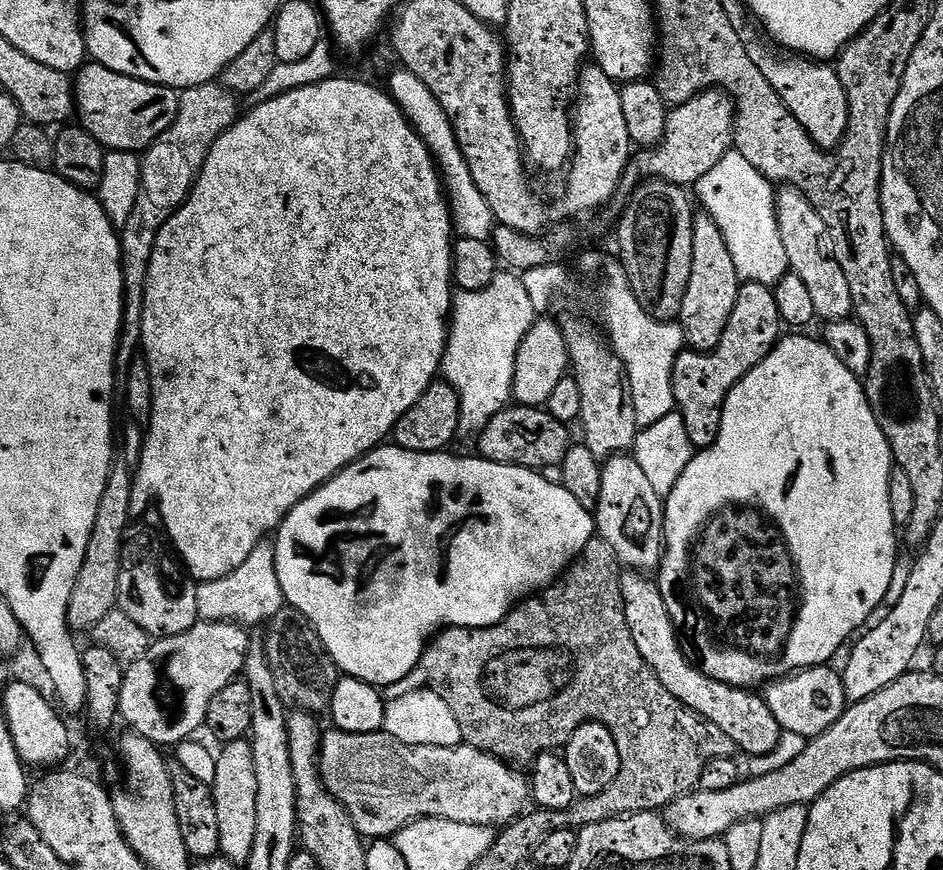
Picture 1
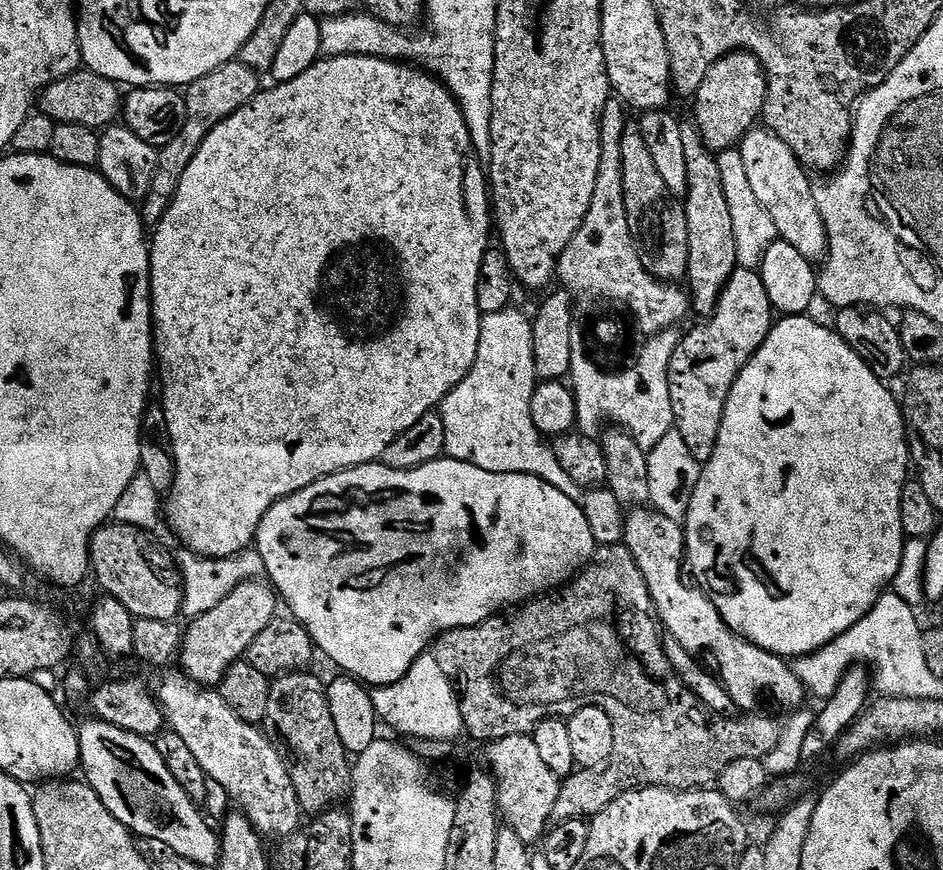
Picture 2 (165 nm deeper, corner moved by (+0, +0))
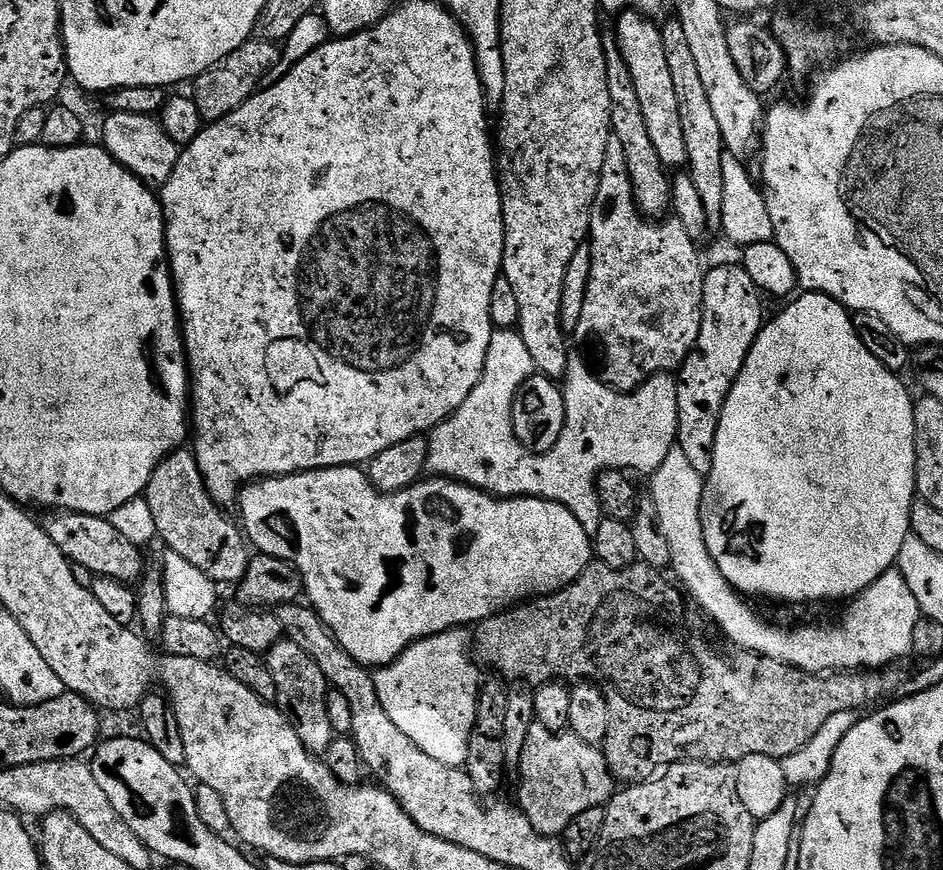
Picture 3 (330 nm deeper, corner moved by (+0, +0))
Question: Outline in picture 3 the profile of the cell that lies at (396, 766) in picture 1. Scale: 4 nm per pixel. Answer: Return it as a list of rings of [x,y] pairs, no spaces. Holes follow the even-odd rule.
[[[539,722],[530,726],[530,734],[526,734],[526,746],[522,750],[520,759],[520,800],[518,807],[526,814],[530,826],[538,830],[543,836],[563,837],[566,826],[578,818],[578,814],[591,808],[599,808],[607,805],[614,795],[614,777],[607,757],[597,745],[582,742],[571,730],[563,732],[551,732]]]

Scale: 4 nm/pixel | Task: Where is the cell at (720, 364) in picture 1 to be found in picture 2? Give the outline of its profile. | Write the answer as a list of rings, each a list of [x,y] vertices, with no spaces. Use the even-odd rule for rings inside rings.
[[[737,266],[734,274],[726,282],[722,294],[718,298],[718,306],[693,332],[684,332],[680,337],[678,350],[674,350],[674,358],[670,358],[670,402],[674,406],[674,431],[682,434],[686,447],[699,464],[706,465],[714,454],[714,446],[718,446],[718,430],[722,426],[722,418],[726,410],[726,402],[738,374],[750,362],[750,358],[770,334],[774,323],[774,309],[770,297],[766,294],[759,271],[755,268]]]

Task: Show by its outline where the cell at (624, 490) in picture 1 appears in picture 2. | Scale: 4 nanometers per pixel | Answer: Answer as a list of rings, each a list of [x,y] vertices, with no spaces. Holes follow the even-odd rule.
[[[651,506],[633,507],[626,516],[623,544],[630,554],[634,554],[634,562],[638,570],[642,570],[642,578],[646,578],[650,598],[656,607],[656,618],[663,631],[687,652],[700,654],[703,648],[712,651],[718,678],[741,713],[755,713],[759,709],[756,707],[760,704],[760,696],[764,695],[787,710],[799,709],[805,703],[806,689],[793,665],[785,657],[770,654],[734,634],[734,630],[722,622],[722,616],[709,596],[686,579],[686,545],[681,521],[666,518],[666,514]]]

